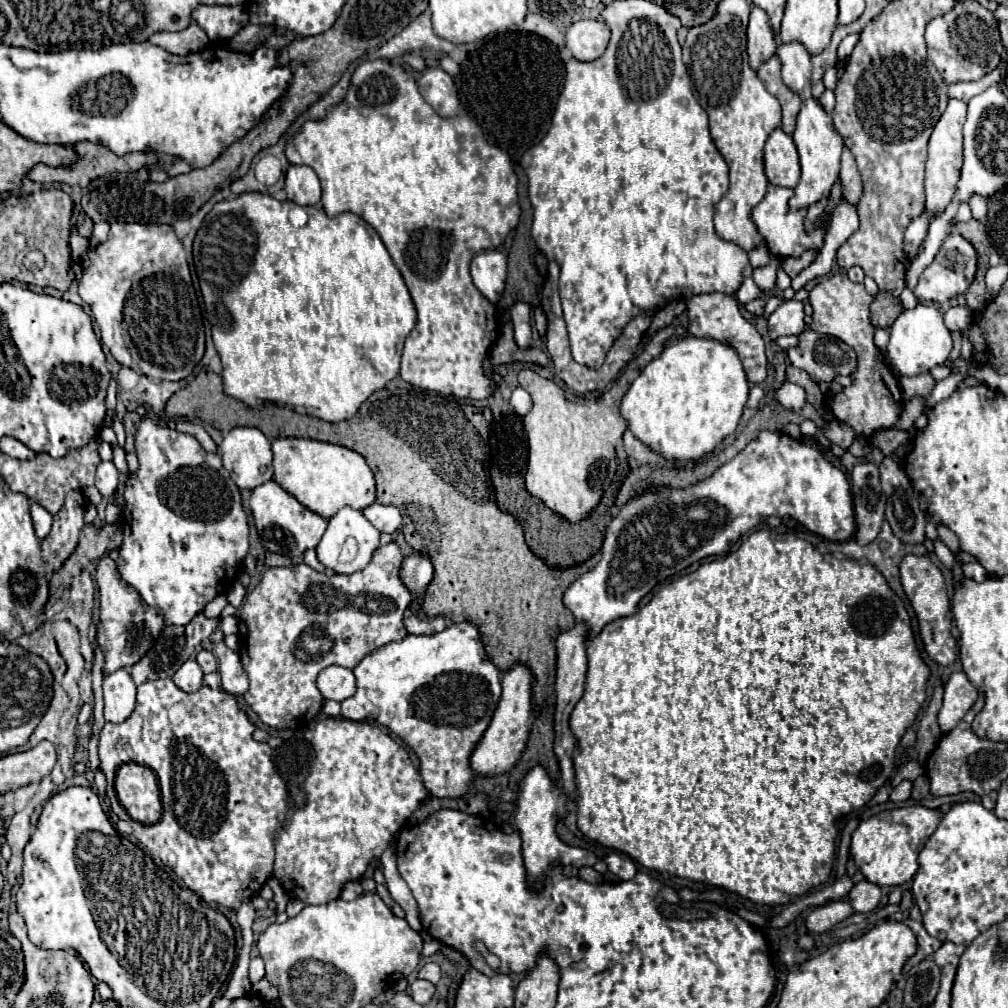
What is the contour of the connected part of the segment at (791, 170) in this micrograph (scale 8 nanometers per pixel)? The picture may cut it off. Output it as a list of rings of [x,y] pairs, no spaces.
[[[776,128],[764,144],[764,172],[770,184],[794,188],[800,180],[800,162],[794,140]]]

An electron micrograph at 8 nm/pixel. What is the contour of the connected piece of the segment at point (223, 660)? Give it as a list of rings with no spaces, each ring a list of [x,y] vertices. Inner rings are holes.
[[[216,644],[212,654],[216,656],[220,668],[218,674],[222,678],[222,688],[230,694],[244,694],[248,690],[248,674],[240,662],[238,652],[230,650],[226,644]]]

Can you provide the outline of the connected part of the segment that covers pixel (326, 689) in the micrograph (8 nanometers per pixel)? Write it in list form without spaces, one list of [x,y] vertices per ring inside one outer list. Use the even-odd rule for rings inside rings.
[[[328,666],[316,678],[316,688],[326,700],[342,702],[356,692],[356,678],[352,670],[342,666]]]

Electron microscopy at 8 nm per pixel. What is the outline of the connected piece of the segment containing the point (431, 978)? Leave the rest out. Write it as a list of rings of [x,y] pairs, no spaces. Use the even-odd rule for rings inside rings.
[[[428,962],[426,966],[422,966],[422,968],[418,970],[418,978],[436,984],[436,982],[440,980],[440,966],[434,964],[434,962]]]

